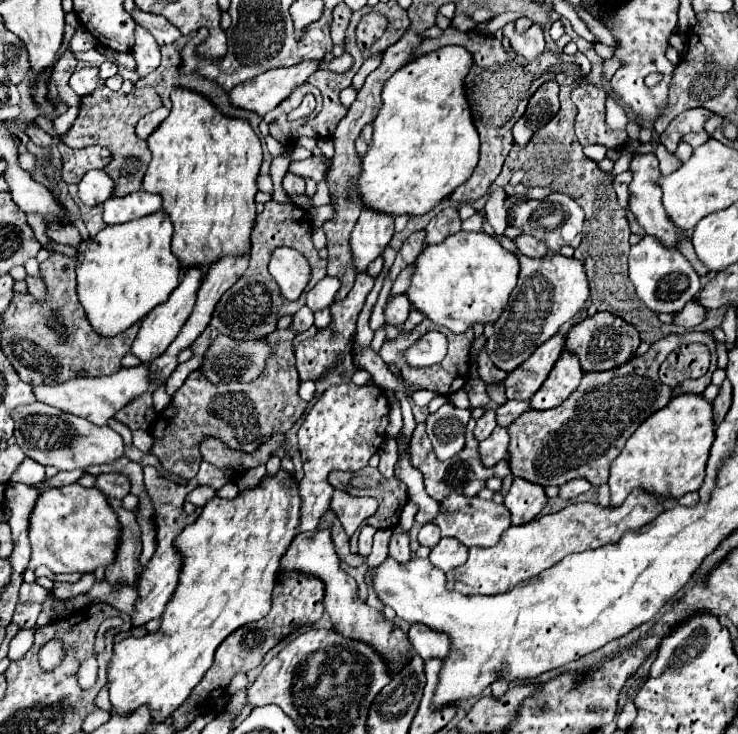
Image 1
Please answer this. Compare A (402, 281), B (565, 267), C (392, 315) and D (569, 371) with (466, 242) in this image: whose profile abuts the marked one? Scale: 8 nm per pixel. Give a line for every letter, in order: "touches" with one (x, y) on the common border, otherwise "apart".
A: touches (412, 276)
B: touches (517, 276)
C: touches (408, 298)
D: apart

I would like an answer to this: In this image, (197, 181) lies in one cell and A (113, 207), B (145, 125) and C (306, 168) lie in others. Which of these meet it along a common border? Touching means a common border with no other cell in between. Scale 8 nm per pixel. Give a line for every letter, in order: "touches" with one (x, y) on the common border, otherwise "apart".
A: touches (154, 193)
B: touches (158, 125)
C: apart

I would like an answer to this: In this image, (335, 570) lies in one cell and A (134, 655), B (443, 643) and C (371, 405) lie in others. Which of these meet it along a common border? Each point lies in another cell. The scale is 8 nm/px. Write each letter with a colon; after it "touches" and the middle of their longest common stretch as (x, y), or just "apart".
A: touches (285, 552)
B: touches (410, 643)
C: touches (308, 530)

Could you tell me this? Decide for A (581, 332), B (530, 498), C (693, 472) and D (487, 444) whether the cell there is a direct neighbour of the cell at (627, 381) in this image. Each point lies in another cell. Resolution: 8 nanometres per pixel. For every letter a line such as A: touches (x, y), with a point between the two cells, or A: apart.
A: touches (608, 369)
B: touches (530, 481)
C: touches (632, 434)
D: touches (509, 441)

